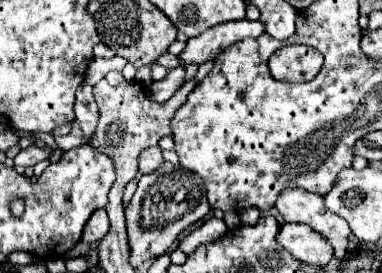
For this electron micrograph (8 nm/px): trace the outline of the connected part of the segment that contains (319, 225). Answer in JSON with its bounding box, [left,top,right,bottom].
[276,189,350,257]

